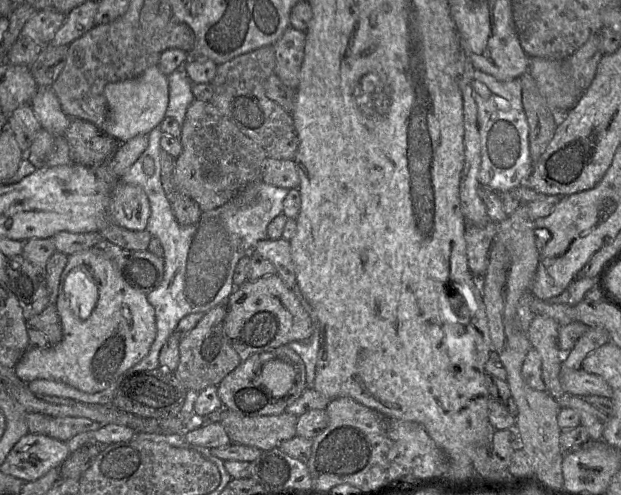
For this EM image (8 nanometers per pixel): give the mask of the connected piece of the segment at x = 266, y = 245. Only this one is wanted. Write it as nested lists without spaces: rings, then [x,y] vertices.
[[[283,238],[260,240],[255,244],[253,250],[269,260],[275,266],[277,275],[292,291],[296,292],[296,297],[311,317],[314,332],[316,325],[318,325],[318,318],[309,307],[297,283],[296,272],[291,257],[290,242]]]

